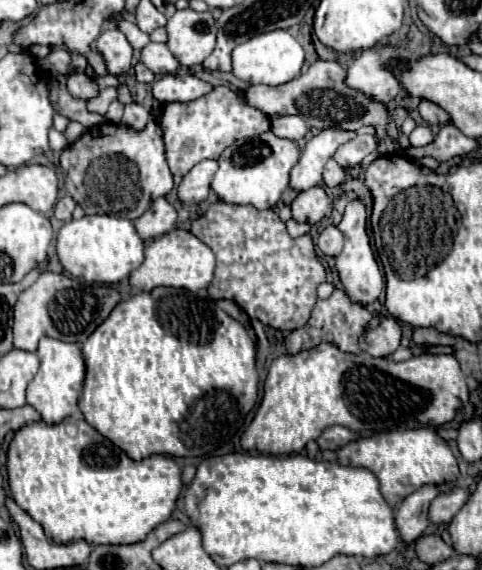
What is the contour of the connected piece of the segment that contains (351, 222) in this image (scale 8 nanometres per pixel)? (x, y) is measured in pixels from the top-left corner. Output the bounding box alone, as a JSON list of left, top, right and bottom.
[335,199,385,305]

